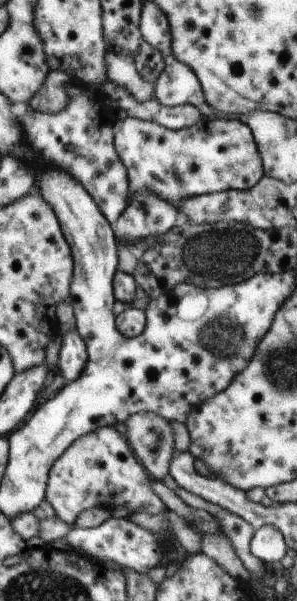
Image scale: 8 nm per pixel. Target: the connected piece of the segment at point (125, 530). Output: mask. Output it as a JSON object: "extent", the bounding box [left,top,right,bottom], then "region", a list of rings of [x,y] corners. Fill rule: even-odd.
{"extent":[63,517,176,574],"region":[[[111,517],[100,526],[92,529],[73,527],[71,532],[63,539],[72,547],[74,552],[85,553],[88,558],[95,557],[100,562],[103,560],[113,561],[124,569],[133,569],[138,573],[146,574],[160,563],[162,551],[176,547],[170,536],[154,535],[150,530],[142,529],[133,524],[129,518],[114,519]]]}

